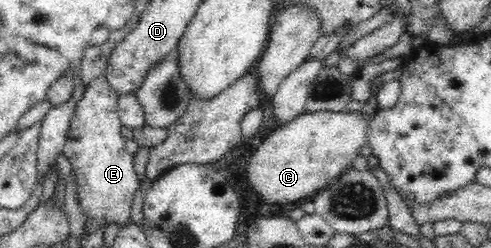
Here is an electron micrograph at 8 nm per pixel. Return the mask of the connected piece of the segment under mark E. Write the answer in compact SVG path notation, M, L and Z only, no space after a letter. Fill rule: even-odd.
M105 73L87 83L84 95L73 113L63 147L73 167L80 207L87 217L85 226L91 232L112 221L124 225L130 219L132 197L138 189L139 178L134 170L133 155L126 149L126 141L120 134L123 124L118 113L118 98L116 90L106 81Z

